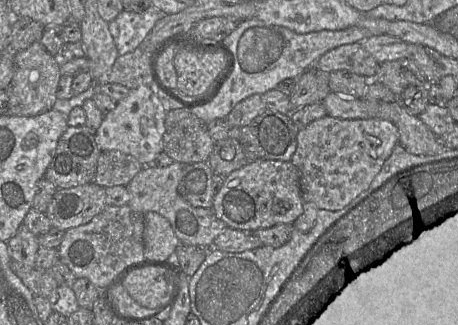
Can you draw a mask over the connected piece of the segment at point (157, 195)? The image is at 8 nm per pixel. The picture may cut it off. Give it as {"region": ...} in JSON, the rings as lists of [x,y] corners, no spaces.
{"region":[[[179,162],[167,167],[144,166],[126,186],[130,195],[128,206],[142,214],[153,211],[165,217],[180,243],[212,248],[214,240],[227,225],[215,215],[212,208],[194,207],[180,196],[178,184],[183,166]]]}

